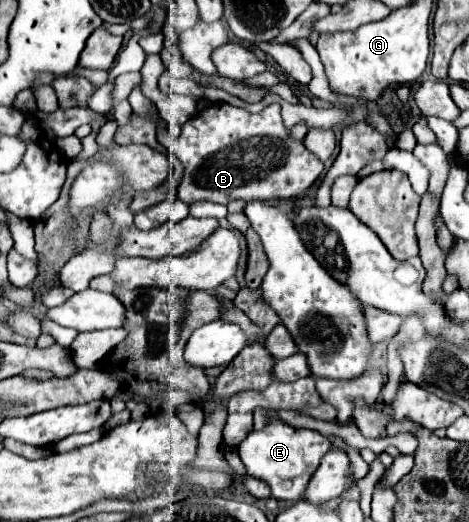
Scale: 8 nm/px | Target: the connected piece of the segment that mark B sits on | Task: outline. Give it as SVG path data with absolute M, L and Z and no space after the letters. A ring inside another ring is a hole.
M213 104L197 112L189 122L185 122L179 138L171 142L171 150L185 164L185 176L179 186L179 200L191 204L197 200L211 200L219 204L229 204L233 200L253 202L253 200L277 200L291 198L305 192L323 172L323 162L311 154L303 142L295 140L285 128L281 118L281 104L269 104L261 112L251 114L243 108L231 104Z

